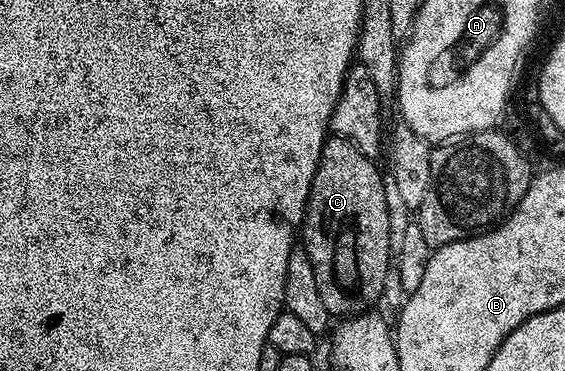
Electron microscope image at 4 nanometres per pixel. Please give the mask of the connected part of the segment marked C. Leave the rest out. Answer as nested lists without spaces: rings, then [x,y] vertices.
[[[329,136],[320,152],[320,165],[312,180],[308,206],[304,208],[302,248],[310,255],[318,295],[322,295],[322,303],[326,303],[332,315],[360,315],[371,310],[375,306],[372,304],[383,298],[388,277],[390,281],[390,266],[394,261],[394,229],[392,233],[388,193],[384,190],[384,181],[376,170],[376,164],[373,158],[358,151],[358,147],[354,147],[354,143],[345,137]]]

